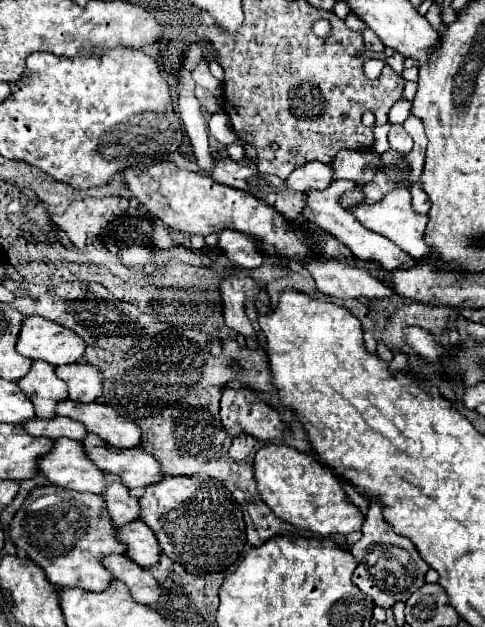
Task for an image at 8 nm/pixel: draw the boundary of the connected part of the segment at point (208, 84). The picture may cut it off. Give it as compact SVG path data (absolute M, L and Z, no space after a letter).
M202 61L194 71L192 71L192 77L196 81L196 85L208 89L210 93L222 93L222 83L208 71L208 63Z

